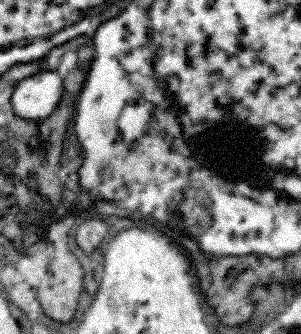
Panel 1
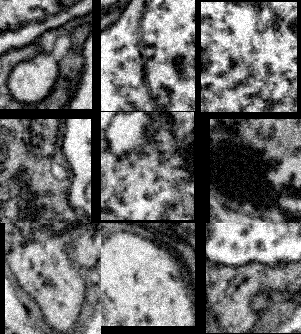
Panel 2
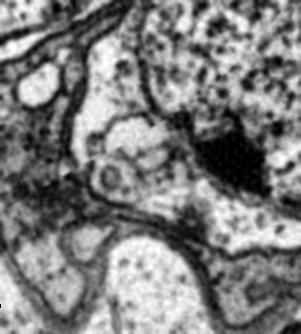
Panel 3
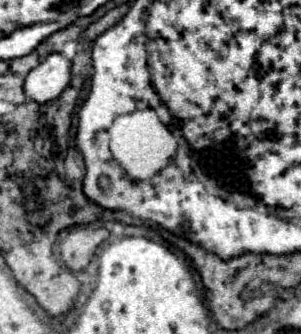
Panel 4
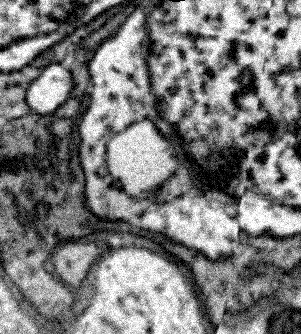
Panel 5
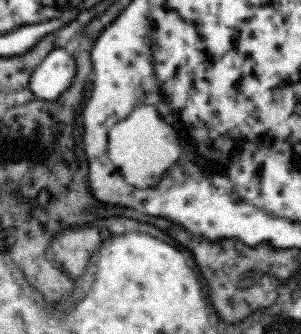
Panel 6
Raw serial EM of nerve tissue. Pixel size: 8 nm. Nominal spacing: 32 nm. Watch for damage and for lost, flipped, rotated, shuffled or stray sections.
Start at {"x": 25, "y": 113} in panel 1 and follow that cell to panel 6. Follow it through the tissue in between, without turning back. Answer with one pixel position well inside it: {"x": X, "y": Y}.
{"x": 54, "y": 76}

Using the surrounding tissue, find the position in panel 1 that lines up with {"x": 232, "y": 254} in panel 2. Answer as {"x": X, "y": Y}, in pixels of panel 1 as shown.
{"x": 230, "y": 243}

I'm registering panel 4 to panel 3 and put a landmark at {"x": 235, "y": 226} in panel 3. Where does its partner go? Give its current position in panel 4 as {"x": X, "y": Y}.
{"x": 228, "y": 232}

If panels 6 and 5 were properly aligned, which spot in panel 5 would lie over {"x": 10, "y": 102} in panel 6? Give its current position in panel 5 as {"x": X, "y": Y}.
{"x": 8, "y": 115}

